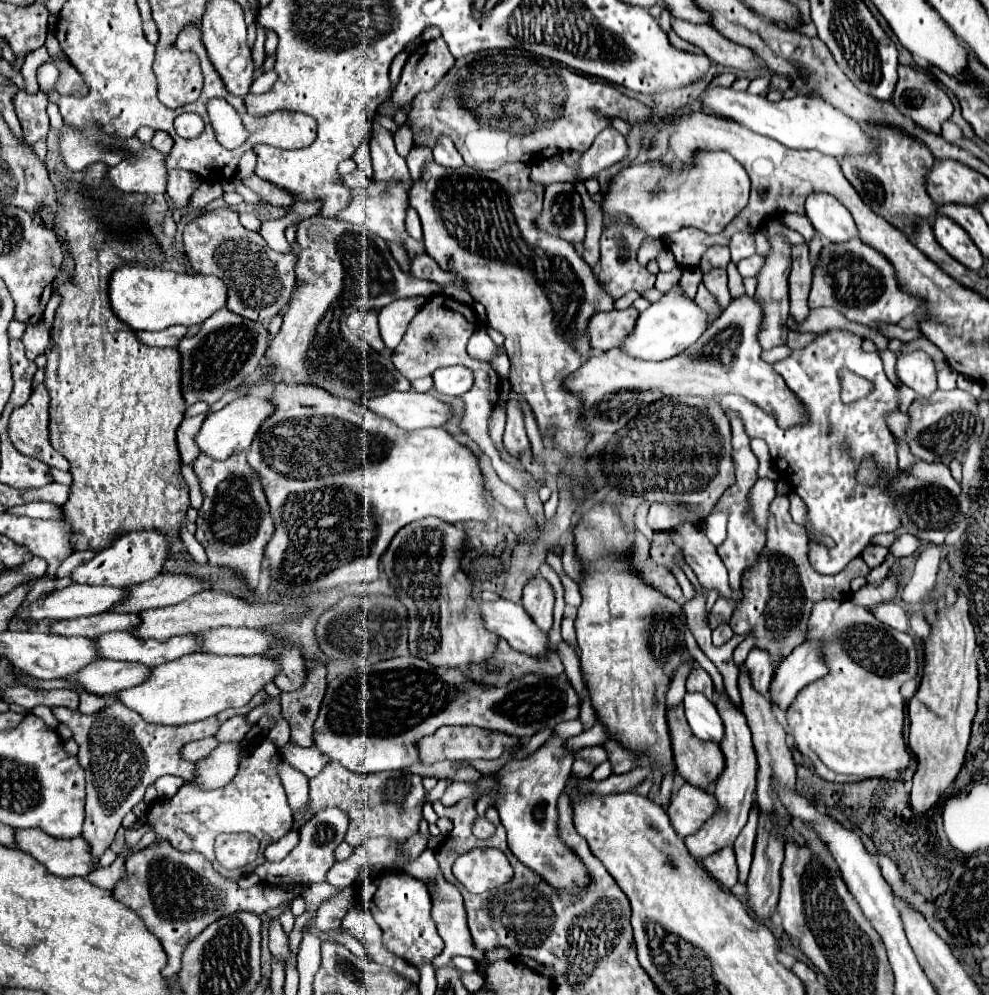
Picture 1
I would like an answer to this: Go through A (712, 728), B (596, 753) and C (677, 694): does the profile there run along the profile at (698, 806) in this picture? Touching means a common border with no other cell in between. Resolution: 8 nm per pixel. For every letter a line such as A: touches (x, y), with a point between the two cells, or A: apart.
A: apart
B: apart
C: apart

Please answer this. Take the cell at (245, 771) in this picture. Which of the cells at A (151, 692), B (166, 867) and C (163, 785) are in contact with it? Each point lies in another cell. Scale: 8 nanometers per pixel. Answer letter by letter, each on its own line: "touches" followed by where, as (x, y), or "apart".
A: apart
B: touches (200, 854)
C: touches (165, 798)

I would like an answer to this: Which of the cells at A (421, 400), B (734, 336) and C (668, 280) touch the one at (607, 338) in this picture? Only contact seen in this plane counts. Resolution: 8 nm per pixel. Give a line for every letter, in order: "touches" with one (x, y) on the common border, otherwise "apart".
A: apart
B: touches (606, 350)
C: apart

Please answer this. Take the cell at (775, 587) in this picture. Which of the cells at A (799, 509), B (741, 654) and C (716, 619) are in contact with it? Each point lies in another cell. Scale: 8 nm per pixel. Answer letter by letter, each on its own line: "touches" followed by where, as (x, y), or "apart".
A: touches (791, 516)
B: touches (752, 638)
C: touches (732, 614)

